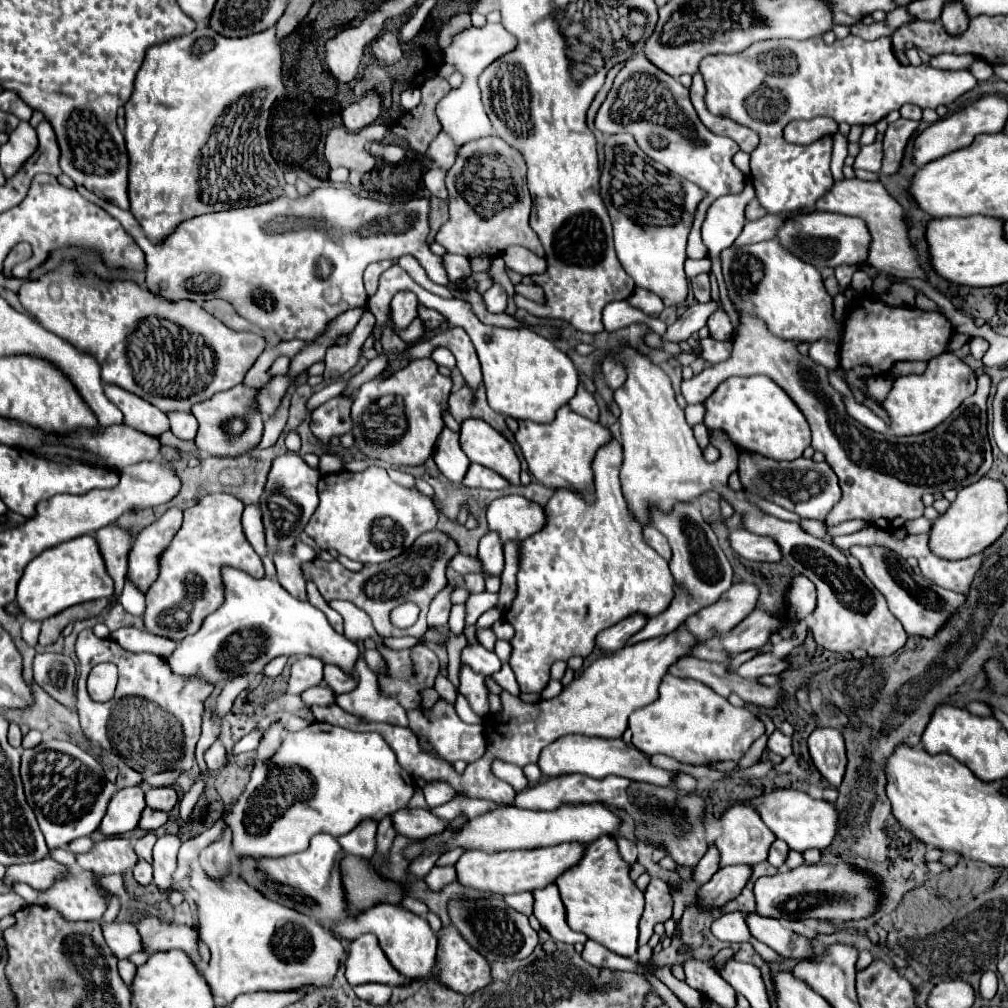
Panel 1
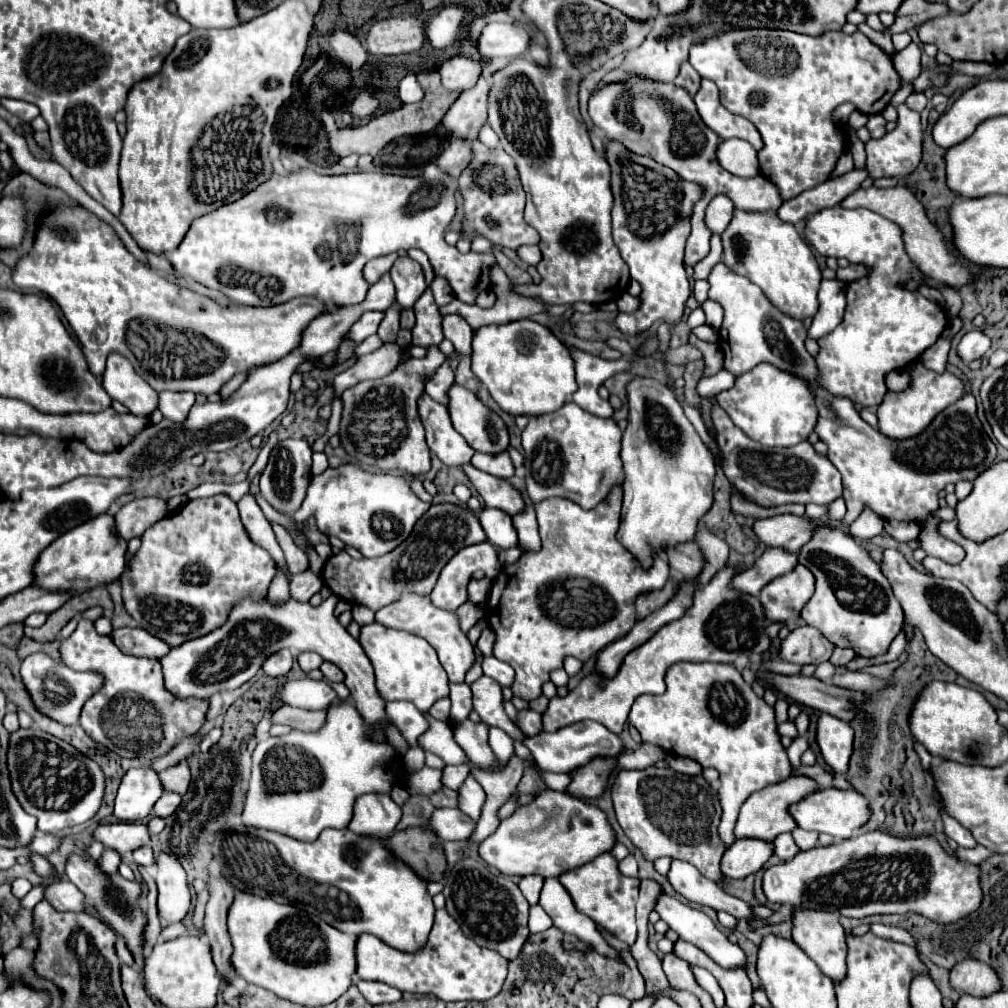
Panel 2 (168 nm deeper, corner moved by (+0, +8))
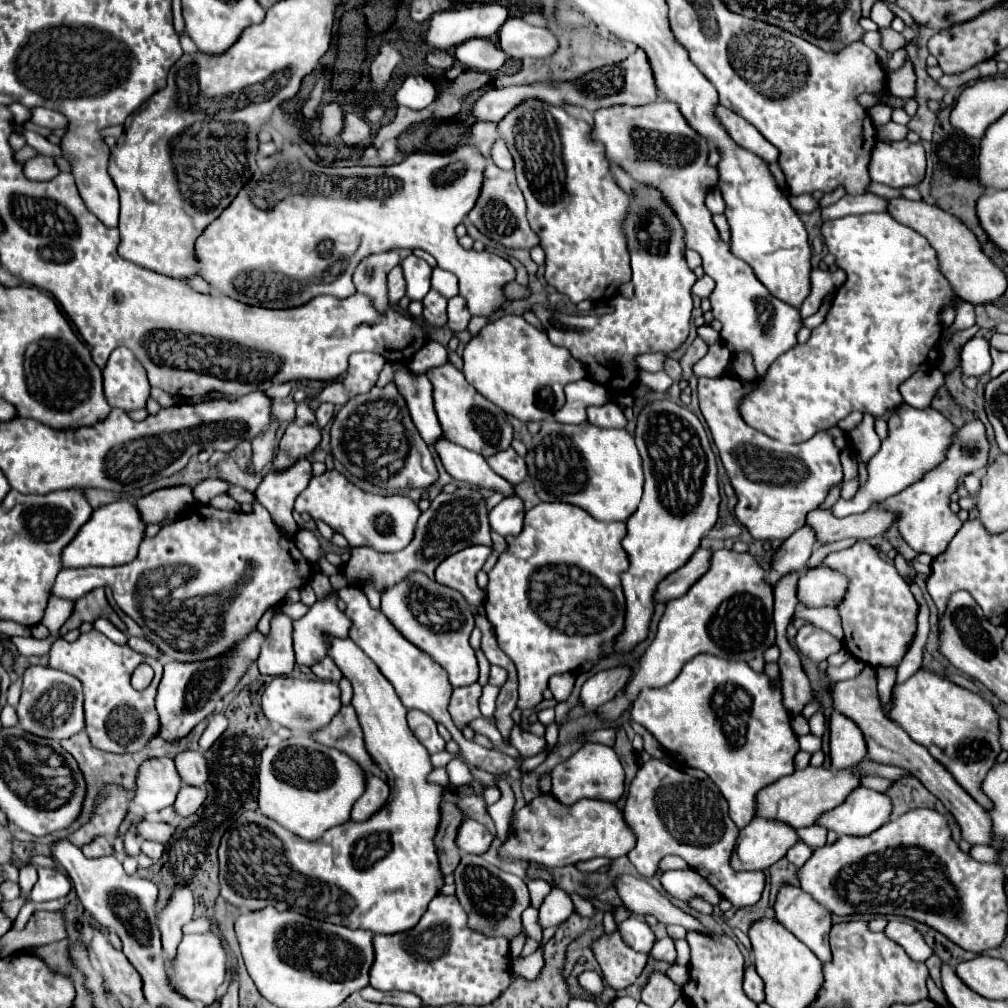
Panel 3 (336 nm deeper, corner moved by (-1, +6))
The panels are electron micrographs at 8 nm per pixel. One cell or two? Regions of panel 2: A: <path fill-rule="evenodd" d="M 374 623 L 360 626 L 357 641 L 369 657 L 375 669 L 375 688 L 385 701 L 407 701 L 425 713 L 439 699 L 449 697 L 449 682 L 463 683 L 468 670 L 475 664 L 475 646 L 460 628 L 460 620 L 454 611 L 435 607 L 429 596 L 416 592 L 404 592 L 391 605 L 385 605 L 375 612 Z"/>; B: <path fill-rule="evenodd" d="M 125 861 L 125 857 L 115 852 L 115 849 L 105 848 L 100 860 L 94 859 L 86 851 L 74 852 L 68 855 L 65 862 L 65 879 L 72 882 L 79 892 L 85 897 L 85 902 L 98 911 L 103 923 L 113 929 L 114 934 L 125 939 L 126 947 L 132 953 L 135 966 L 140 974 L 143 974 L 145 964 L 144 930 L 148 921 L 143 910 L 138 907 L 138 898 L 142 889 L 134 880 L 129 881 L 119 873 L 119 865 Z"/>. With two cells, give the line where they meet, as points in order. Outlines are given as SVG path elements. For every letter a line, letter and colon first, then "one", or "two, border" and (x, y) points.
A: two, border (375, 622), (421, 636), (434, 649), (449, 681)
B: two, border (99, 860), (99, 865), (106, 872), (118, 872)

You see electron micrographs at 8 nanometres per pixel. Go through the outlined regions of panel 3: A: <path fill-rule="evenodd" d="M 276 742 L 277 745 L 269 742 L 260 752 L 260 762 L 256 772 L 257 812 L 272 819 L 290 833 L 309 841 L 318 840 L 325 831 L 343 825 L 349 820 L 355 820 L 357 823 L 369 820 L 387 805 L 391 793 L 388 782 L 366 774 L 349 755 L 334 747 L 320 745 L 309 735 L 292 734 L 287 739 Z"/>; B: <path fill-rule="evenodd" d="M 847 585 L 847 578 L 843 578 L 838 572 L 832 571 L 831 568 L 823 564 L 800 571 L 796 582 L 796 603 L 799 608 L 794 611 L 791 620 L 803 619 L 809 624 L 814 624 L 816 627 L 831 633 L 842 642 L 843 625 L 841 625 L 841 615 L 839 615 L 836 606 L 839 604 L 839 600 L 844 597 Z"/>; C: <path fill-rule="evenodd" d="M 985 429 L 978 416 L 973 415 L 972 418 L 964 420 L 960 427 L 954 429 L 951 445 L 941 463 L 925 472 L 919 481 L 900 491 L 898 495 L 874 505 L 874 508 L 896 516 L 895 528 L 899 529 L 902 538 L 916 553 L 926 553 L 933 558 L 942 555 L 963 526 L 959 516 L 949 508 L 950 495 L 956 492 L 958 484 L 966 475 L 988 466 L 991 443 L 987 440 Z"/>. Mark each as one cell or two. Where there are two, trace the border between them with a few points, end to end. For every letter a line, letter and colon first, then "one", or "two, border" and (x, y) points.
A: two, border (366, 774), (366, 785), (351, 807), (350, 819)
B: two, border (835, 606), (828, 604), (826, 606), (799, 607)
C: one

